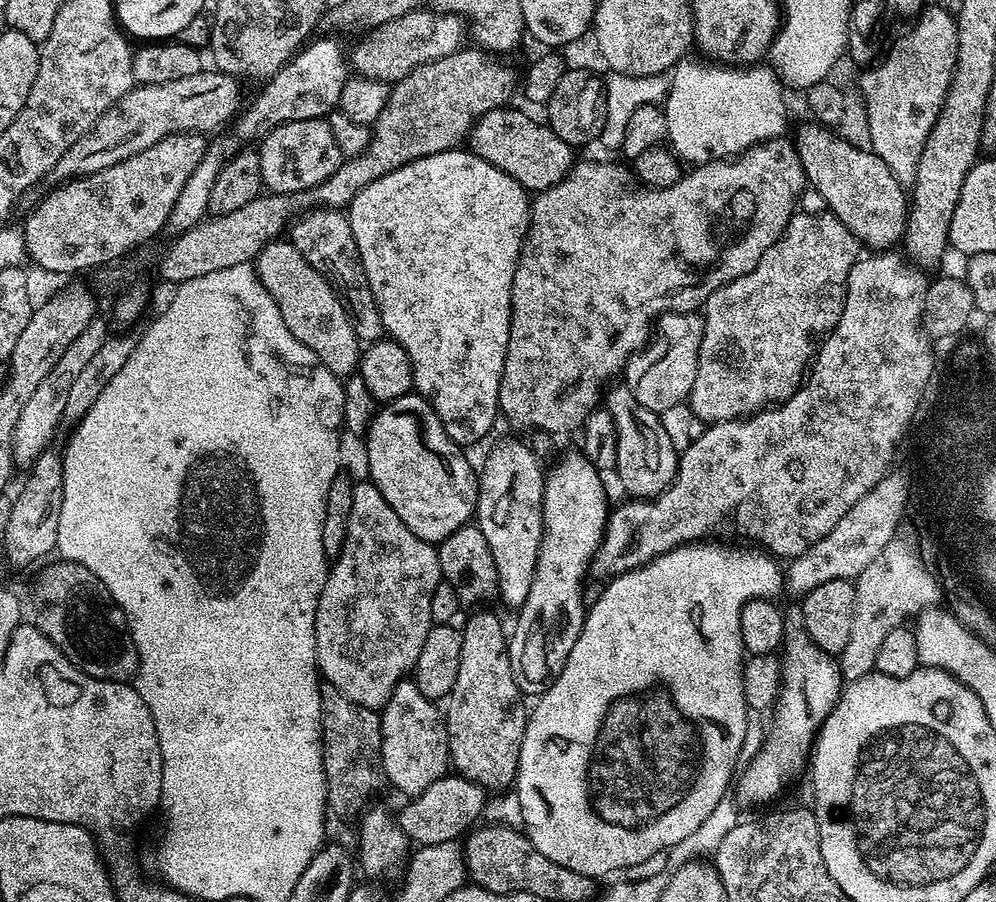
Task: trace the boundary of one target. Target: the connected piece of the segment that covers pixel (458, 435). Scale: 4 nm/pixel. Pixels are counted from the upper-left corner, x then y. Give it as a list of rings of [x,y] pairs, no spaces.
[[[459,147],[448,152],[430,154],[426,158],[418,158],[414,162],[404,164],[398,170],[370,182],[370,186],[362,189],[346,209],[350,222],[350,230],[354,234],[356,249],[360,255],[360,264],[368,279],[370,290],[376,299],[380,317],[384,323],[384,331],[391,339],[397,340],[406,350],[412,367],[412,387],[438,414],[446,434],[455,444],[469,446],[476,444],[492,428],[492,423],[498,417],[498,397],[500,383],[504,373],[504,359],[510,338],[510,322],[512,321],[512,283],[514,270],[520,257],[520,247],[528,235],[530,219],[530,196],[522,185],[510,174],[498,170],[498,166],[490,166],[481,156],[475,156],[471,150],[460,152]]]

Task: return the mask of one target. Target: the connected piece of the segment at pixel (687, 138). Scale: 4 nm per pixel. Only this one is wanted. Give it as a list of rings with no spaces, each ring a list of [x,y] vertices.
[[[692,58],[681,60],[671,69],[672,85],[669,88],[667,85],[662,100],[668,131],[666,140],[681,161],[711,162],[731,158],[763,140],[785,135],[784,127],[788,124],[784,117],[785,89],[771,67],[704,64],[695,64]]]

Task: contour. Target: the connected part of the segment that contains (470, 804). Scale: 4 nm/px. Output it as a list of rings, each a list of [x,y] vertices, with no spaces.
[[[445,774],[441,780],[430,785],[423,794],[405,803],[408,805],[401,810],[400,816],[398,815],[398,823],[400,829],[408,835],[409,841],[420,846],[451,840],[459,841],[477,823],[475,820],[483,817],[485,803],[485,789],[479,788],[462,775]]]

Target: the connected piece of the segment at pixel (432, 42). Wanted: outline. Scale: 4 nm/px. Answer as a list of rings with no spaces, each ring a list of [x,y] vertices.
[[[439,10],[424,11],[407,12],[402,14],[402,18],[394,18],[394,22],[373,28],[361,39],[364,41],[353,50],[352,56],[350,52],[351,67],[355,71],[357,68],[360,71],[357,73],[365,80],[395,82],[406,78],[406,74],[410,74],[418,66],[446,58],[451,52],[457,51],[462,44],[460,39],[466,36],[461,17]]]

